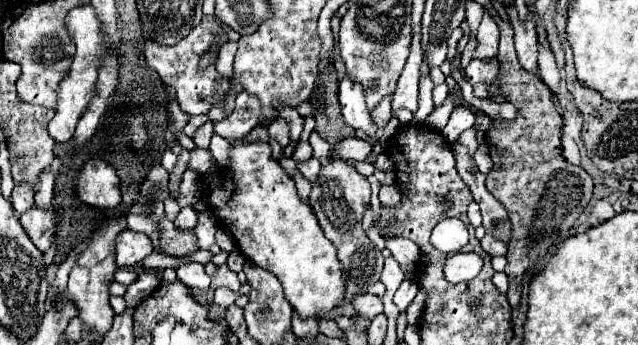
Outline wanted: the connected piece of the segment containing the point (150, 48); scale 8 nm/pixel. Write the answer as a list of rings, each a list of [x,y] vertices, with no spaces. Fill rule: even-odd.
[[[205,17],[189,33],[189,37],[179,41],[175,47],[161,47],[155,41],[145,41],[145,59],[147,59],[147,65],[159,73],[163,83],[173,85],[176,89],[176,96],[183,111],[190,115],[207,114],[211,105],[217,105],[221,99],[227,97],[231,79],[219,75],[215,65],[201,67],[199,63],[205,53],[209,53],[209,51],[217,53],[221,49],[221,45],[225,45],[227,41],[229,39],[227,39],[227,33],[223,31],[223,27],[215,19]],[[217,91],[219,91],[219,95],[217,95]],[[201,95],[203,95],[203,99],[201,99]]]

